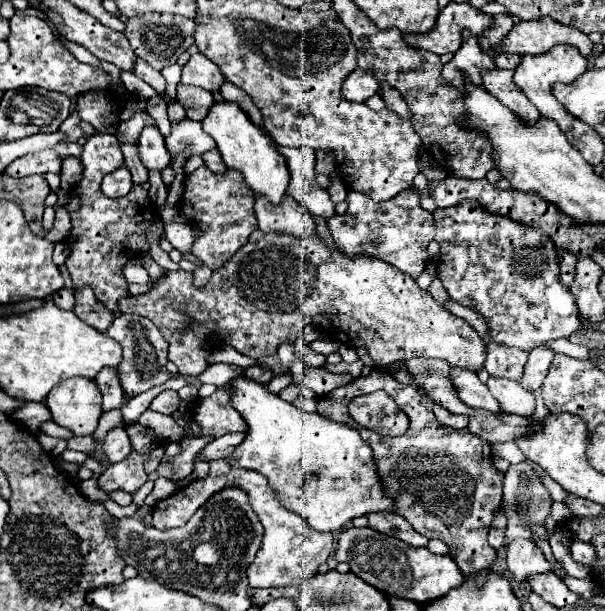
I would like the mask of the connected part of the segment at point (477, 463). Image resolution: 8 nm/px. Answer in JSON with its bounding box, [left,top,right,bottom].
[317,370,503,576]

